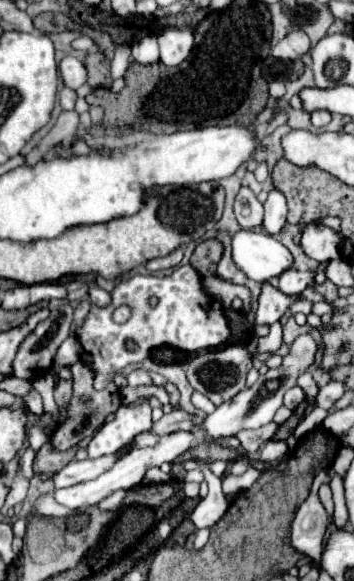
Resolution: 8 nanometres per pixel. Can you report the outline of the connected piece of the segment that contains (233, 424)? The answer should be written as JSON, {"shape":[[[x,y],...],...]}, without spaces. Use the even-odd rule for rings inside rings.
{"shape":[[[311,334],[297,336],[295,342],[289,346],[289,352],[283,356],[283,362],[281,362],[279,368],[267,370],[267,374],[259,376],[259,380],[251,388],[241,390],[233,400],[223,402],[213,414],[209,414],[205,418],[207,432],[215,438],[219,438],[219,436],[229,438],[243,428],[261,428],[261,426],[269,424],[273,420],[275,412],[283,406],[285,392],[291,390],[293,386],[297,386],[297,378],[313,366],[317,352],[319,352],[319,342]]]}

